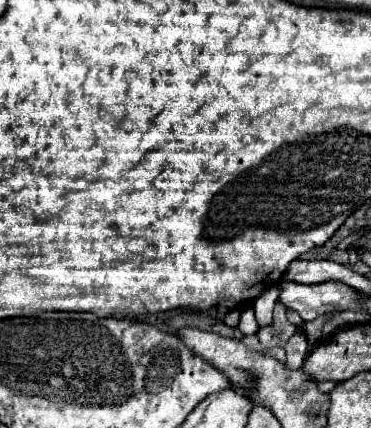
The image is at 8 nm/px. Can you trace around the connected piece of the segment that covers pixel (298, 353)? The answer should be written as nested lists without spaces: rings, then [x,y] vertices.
[[[297,331],[285,345],[285,365],[289,369],[301,369],[307,357],[307,337],[305,331]]]

